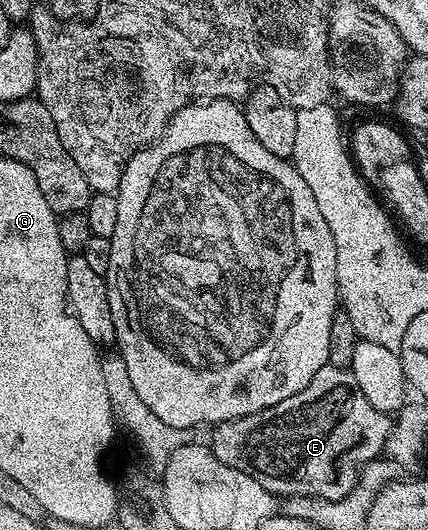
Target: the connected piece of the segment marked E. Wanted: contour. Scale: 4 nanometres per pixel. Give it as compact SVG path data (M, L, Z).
M329 363L316 374L312 379L312 383L308 383L308 387L304 387L304 391L292 395L292 399L281 401L280 411L282 411L282 425L262 425L262 427L258 425L258 433L260 435L264 433L266 437L258 435L258 477L256 483L260 483L268 492L281 495L283 498L306 496L336 501L344 499L356 487L359 470L362 466L383 456L386 440L389 437L392 426L391 418L387 414L376 411L376 407L372 407L372 403L368 403L368 399L364 399L364 391L360 391L360 387L356 383L354 376L350 374L349 369L338 369Z

